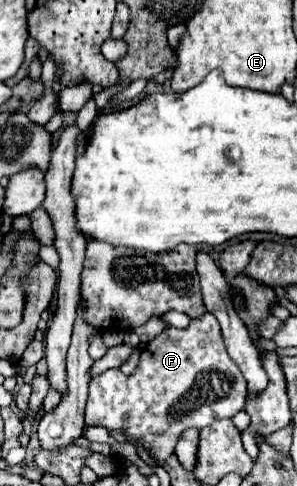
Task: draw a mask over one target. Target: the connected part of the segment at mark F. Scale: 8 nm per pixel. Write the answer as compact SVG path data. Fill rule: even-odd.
M206 312L202 318L192 320L184 330L168 328L150 340L140 354L140 366L132 376L114 368L92 378L86 402L86 424L124 430L134 444L142 438L148 452L158 460L164 460L174 452L180 434L186 428L200 430L216 418L232 418L244 408L244 402L244 376L226 352L216 316ZM154 416L174 418L162 432L158 432Z

